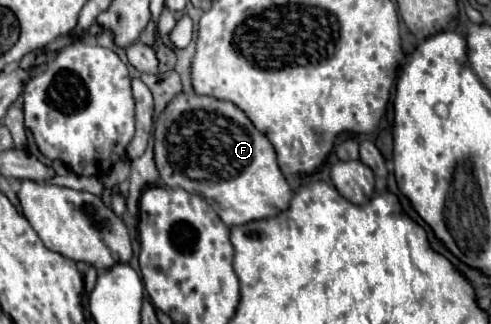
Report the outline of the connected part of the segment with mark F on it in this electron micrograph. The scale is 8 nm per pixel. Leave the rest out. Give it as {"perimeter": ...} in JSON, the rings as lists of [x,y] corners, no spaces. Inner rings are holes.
{"perimeter":[[[179,93],[155,121],[155,165],[167,187],[197,193],[223,209],[223,222],[229,227],[271,217],[271,213],[283,211],[291,199],[291,189],[277,165],[273,145],[253,127],[245,113],[229,101],[201,97],[195,93]]]}

